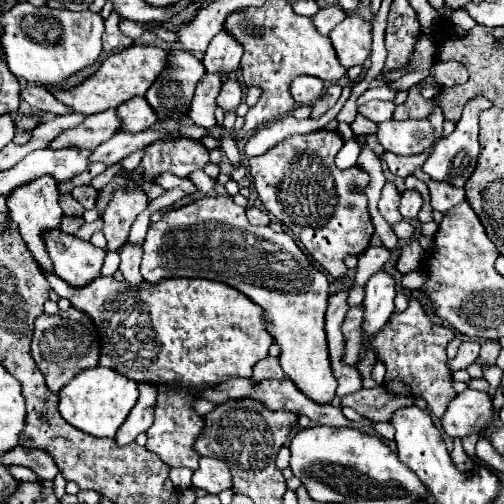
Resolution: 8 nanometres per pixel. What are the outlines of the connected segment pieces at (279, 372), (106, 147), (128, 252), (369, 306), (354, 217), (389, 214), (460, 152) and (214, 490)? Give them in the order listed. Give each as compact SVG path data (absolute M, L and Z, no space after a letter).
M267 356L265 360L257 362L253 368L253 376L283 376L283 368L279 364L279 358Z
M143 130L139 134L127 134L127 132L119 132L115 134L111 140L103 142L101 146L97 146L91 156L89 156L89 164L95 162L103 162L103 164L117 164L121 162L125 156L129 156L131 152L135 152L137 148L149 146L155 140L159 140L165 132L161 130Z
M125 244L123 250L119 252L119 256L121 256L121 266L119 266L119 270L121 270L125 282L127 282L129 286L133 286L133 288L137 288L139 284L143 284L143 278L141 278L141 274L139 274L141 254L143 254L143 250L141 250L141 246L137 246L137 244Z
M377 272L369 278L369 282L365 284L365 322L363 322L363 330L367 336L375 334L391 316L393 312L393 300L397 296L395 290L395 278L387 272Z
M317 130L305 136L291 136L281 144L273 146L263 156L249 158L253 184L267 212L271 212L279 222L283 222L301 240L301 244L313 256L313 260L319 266L323 266L333 278L343 278L347 274L347 266L343 262L345 256L359 256L361 252L365 252L373 236L373 224L367 212L367 196L363 192L363 188L369 184L369 174L359 166L347 170L339 170L335 166L333 160L335 154L341 150L341 144L343 138L339 136L339 132Z
M387 182L385 188L383 188L383 192L381 192L379 212L381 212L381 216L383 216L391 226L403 220L403 216L399 214L399 192L397 192L397 188L395 188L391 182Z
M473 98L467 102L467 106L463 108L463 116L461 120L457 122L457 128L453 134L441 138L435 146L435 150L431 152L431 156L427 158L427 162L423 164L423 172L429 174L433 180L437 182L447 182L447 184L453 184L457 188L463 188L465 182L469 180L469 176L473 174L475 170L475 164L477 164L477 156L479 156L479 142L477 142L477 132L479 132L479 114L483 110L491 108L491 102L487 98Z
M201 458L199 468L193 472L193 486L203 488L209 494L219 494L233 486L229 466L217 458Z

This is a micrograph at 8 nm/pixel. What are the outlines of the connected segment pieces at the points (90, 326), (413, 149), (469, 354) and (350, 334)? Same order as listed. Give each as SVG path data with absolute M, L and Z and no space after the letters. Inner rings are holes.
M69 308L59 314L41 314L35 320L35 332L31 340L31 356L45 376L47 388L51 392L59 392L65 384L69 384L81 370L99 366L99 334L93 334L95 324L85 312L77 308Z
M385 120L377 124L377 140L393 154L411 156L433 144L433 128L429 120Z
M465 340L465 342L461 342L455 360L449 360L451 372L453 372L453 370L459 370L459 368L467 368L471 362L475 362L475 360L479 358L479 348L481 348L481 344L475 342L475 340Z
M351 306L345 322L341 326L345 336L345 364L357 366L357 360L361 360L361 306Z

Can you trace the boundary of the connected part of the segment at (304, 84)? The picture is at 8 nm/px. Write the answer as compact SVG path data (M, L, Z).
M297 76L291 82L291 94L297 104L315 104L325 90L325 82L315 76Z

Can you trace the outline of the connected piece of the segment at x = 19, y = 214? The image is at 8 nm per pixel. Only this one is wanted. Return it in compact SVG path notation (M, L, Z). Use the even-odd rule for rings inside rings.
M41 176L41 180L31 180L29 184L25 184L25 188L15 188L9 196L7 196L7 208L9 208L9 216L11 220L17 224L21 238L25 240L29 252L33 254L35 262L43 268L53 272L49 254L45 250L45 244L41 240L41 232L51 230L51 228L59 228L63 210L59 206L59 192L57 192L57 182L53 180L53 176Z

